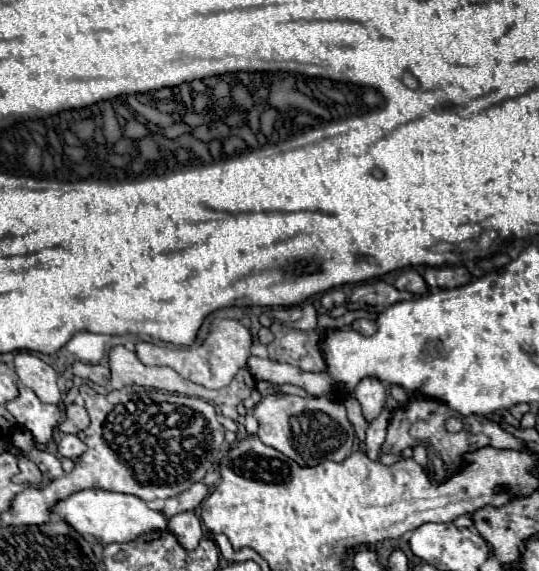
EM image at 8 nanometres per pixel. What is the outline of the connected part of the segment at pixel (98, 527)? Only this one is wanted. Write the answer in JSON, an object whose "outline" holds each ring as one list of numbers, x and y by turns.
{"outline":[[81,490,61,500,55,508,55,514,71,524,87,542,91,544,111,544,111,542,131,542,133,538,147,534,149,530,165,530,167,518,163,512,149,508,141,498,109,492,109,490]]}

